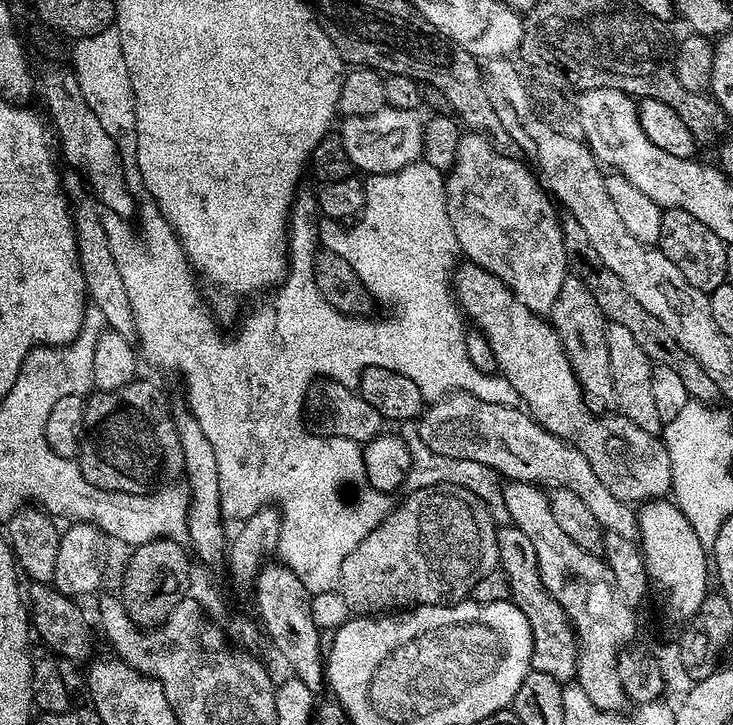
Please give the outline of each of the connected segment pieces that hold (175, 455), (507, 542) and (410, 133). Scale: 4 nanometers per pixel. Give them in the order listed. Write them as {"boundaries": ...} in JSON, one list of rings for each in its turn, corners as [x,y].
{"boundaries":[[[[137,378],[131,380],[126,386],[116,388],[112,392],[93,391],[84,402],[84,434],[80,437],[80,455],[78,463],[86,482],[98,486],[107,492],[125,492],[126,494],[142,494],[143,492],[153,491],[161,486],[171,485],[173,482],[181,479],[184,471],[184,459],[182,458],[182,442],[178,438],[176,421],[174,419],[173,409],[168,409],[168,400],[151,384],[148,380]]],[[[507,527],[496,529],[496,545],[500,551],[498,568],[508,580],[508,594],[512,603],[522,610],[522,614],[526,614],[526,622],[530,622],[533,669],[550,674],[550,678],[561,682],[571,681],[576,676],[576,633],[564,608],[544,589],[538,558],[534,554],[534,546],[530,546],[530,538],[526,538],[526,534],[522,534],[518,527]]],[[[382,107],[376,113],[365,116],[344,116],[344,125],[338,128],[342,138],[342,146],[346,146],[346,154],[350,154],[353,169],[364,171],[368,176],[385,176],[391,172],[402,170],[406,166],[417,163],[424,155],[424,125],[425,117],[420,117],[417,110],[398,110],[397,108]]]]}

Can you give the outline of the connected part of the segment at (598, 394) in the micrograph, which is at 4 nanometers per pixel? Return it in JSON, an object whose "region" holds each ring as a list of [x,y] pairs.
{"region":[[[567,275],[562,282],[562,290],[554,302],[550,313],[550,323],[556,329],[564,352],[570,357],[570,366],[580,383],[584,399],[596,410],[608,410],[616,403],[616,391],[612,381],[610,350],[608,349],[609,321],[604,319],[594,294],[574,275]]]}

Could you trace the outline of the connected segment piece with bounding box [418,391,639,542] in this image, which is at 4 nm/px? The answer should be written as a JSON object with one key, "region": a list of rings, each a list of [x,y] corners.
{"region":[[[455,391],[431,401],[419,417],[419,424],[419,443],[434,454],[480,462],[512,482],[574,490],[574,494],[582,498],[586,510],[598,518],[605,533],[612,535],[613,532],[624,542],[632,542],[639,537],[637,513],[606,490],[602,478],[594,474],[594,466],[590,466],[586,454],[579,452],[567,440],[545,432],[527,411],[519,407],[491,405],[468,392]]]}

